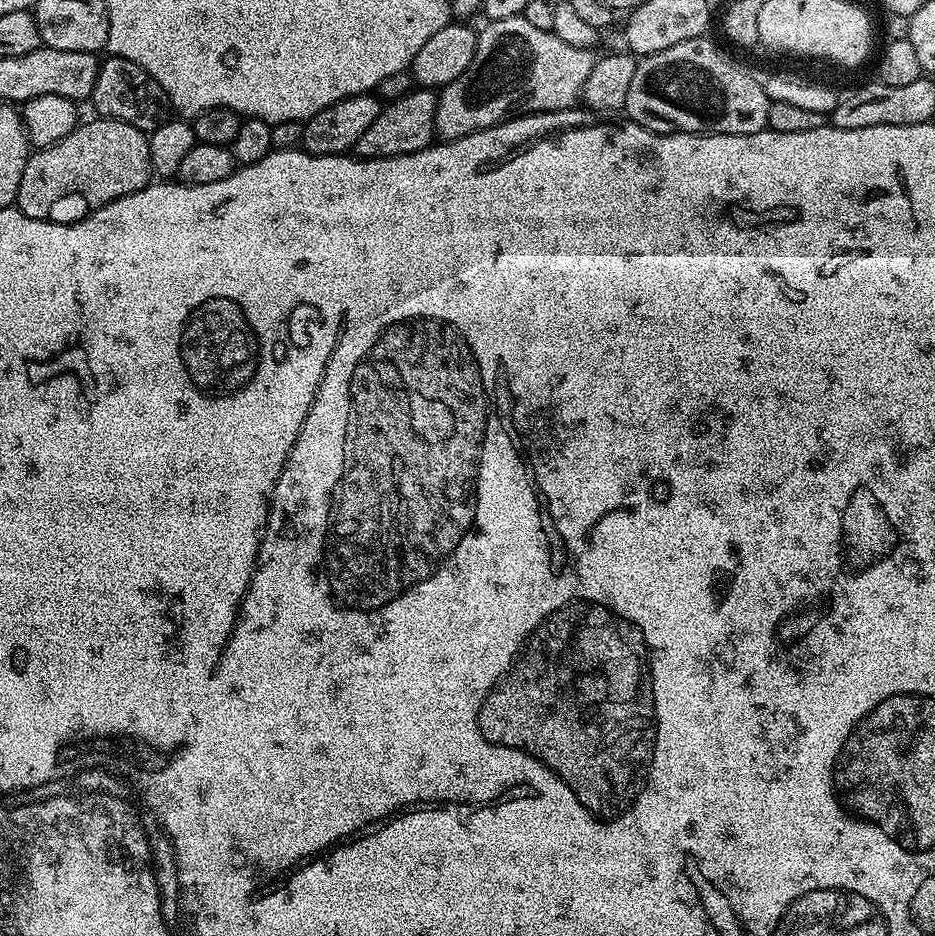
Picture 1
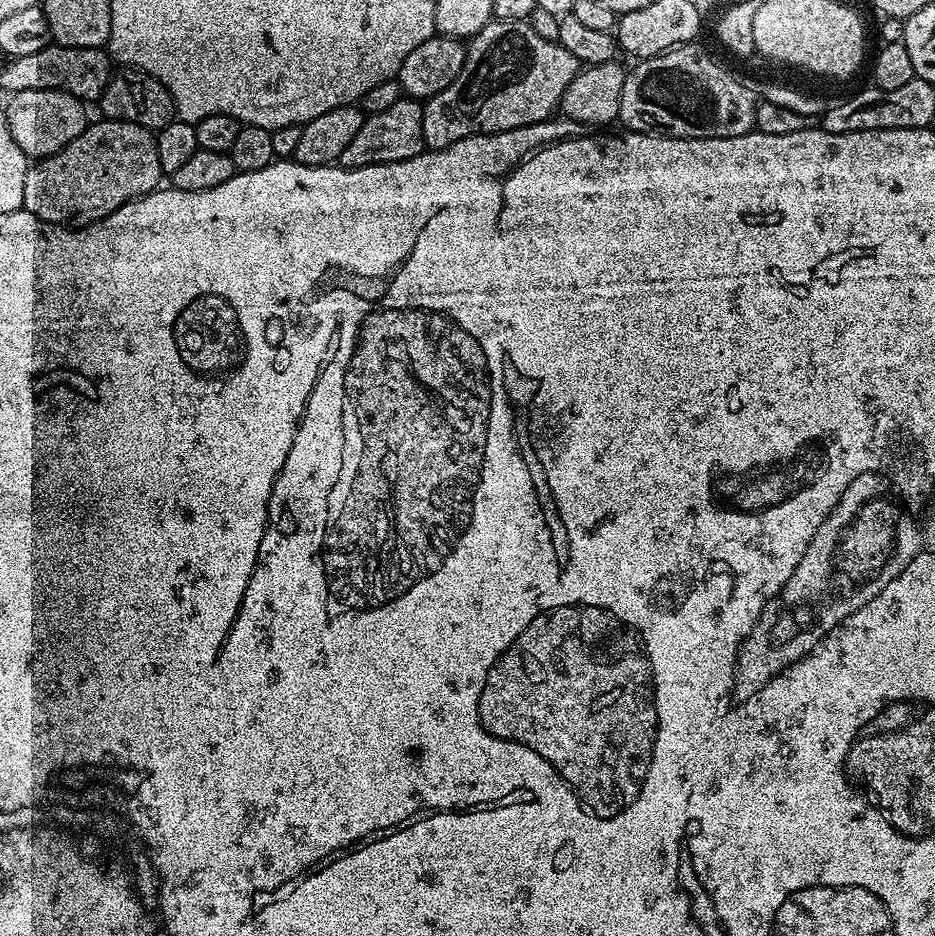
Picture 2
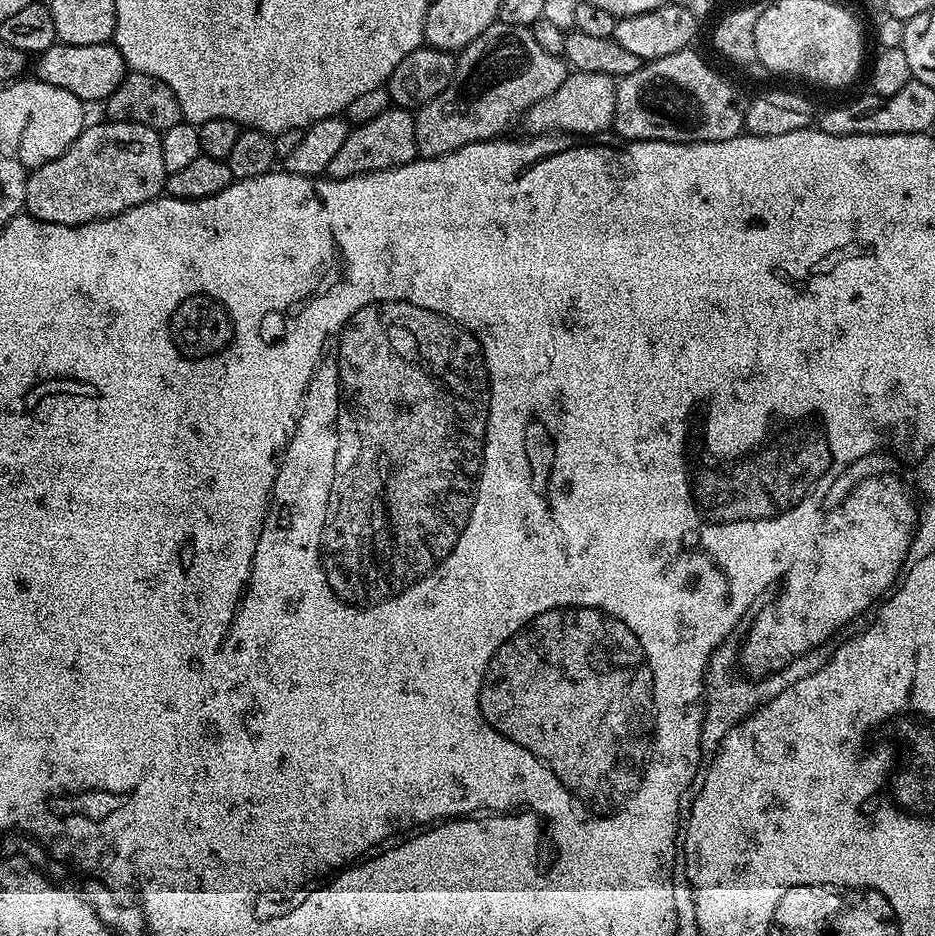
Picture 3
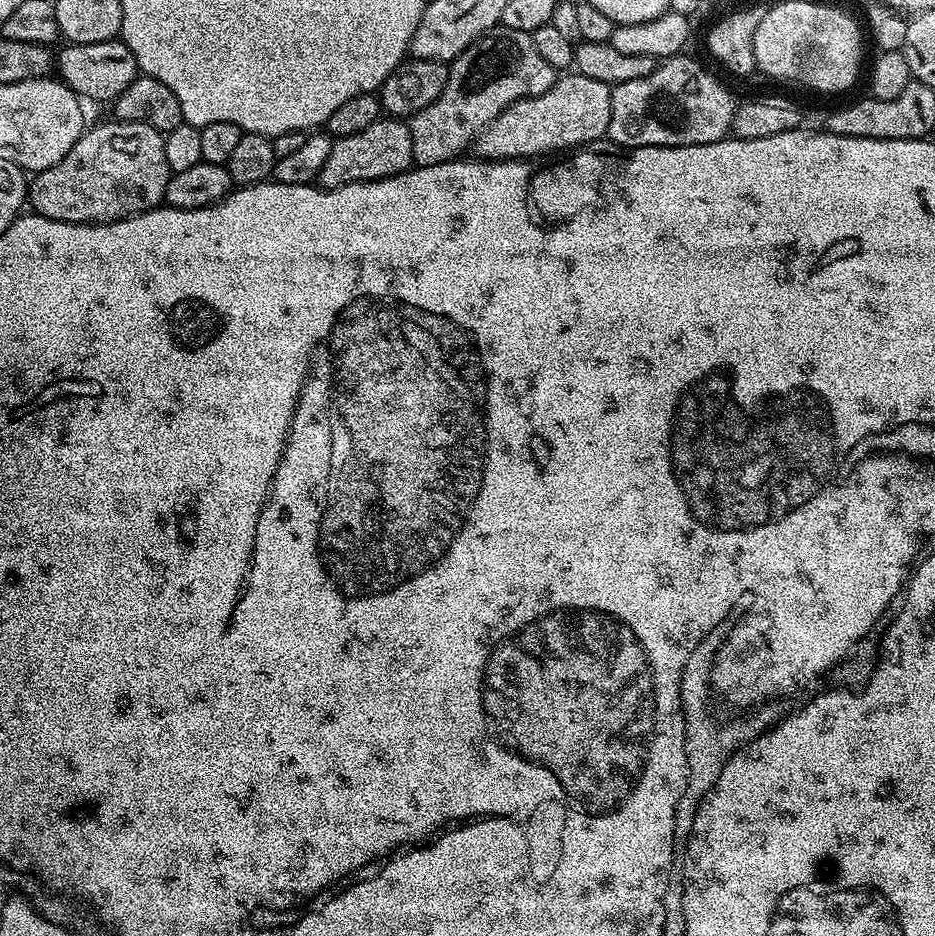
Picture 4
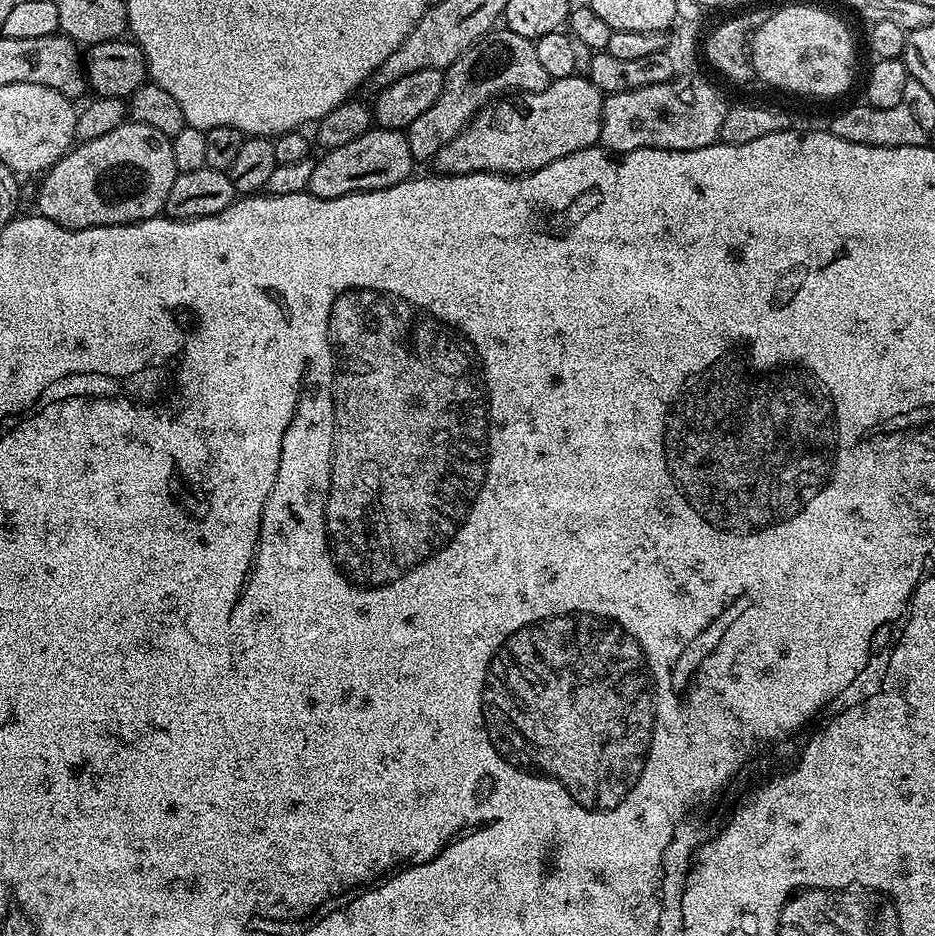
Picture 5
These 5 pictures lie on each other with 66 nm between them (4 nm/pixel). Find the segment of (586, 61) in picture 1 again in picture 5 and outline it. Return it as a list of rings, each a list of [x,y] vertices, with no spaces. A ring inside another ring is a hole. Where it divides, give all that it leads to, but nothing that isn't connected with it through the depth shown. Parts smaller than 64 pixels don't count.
[[[493,30],[475,44],[473,48],[467,48],[460,57],[444,72],[444,85],[442,94],[438,94],[438,102],[426,110],[426,114],[414,118],[406,129],[406,135],[410,142],[410,154],[413,161],[431,161],[464,129],[476,116],[476,113],[486,104],[491,104],[501,94],[515,94],[518,92],[541,92],[549,86],[548,75],[538,59],[538,50],[533,41],[522,38],[522,34],[514,34],[507,30]]]

